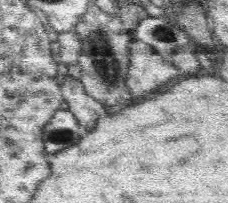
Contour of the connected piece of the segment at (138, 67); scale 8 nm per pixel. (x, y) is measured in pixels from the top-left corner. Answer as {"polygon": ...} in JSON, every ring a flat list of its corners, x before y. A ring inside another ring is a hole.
{"polygon":[[139,40,131,45,128,58,126,84,135,100,143,99,147,93,181,74,167,57,159,55,150,45]]}

